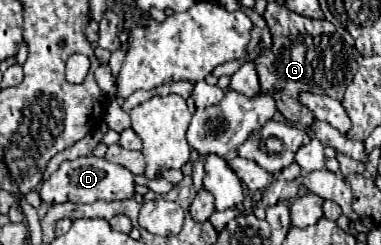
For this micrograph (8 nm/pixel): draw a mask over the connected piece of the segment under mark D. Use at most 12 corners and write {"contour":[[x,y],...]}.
{"contour":[[96,156],[64,160],[40,184],[48,206],[126,200],[134,180]]}

